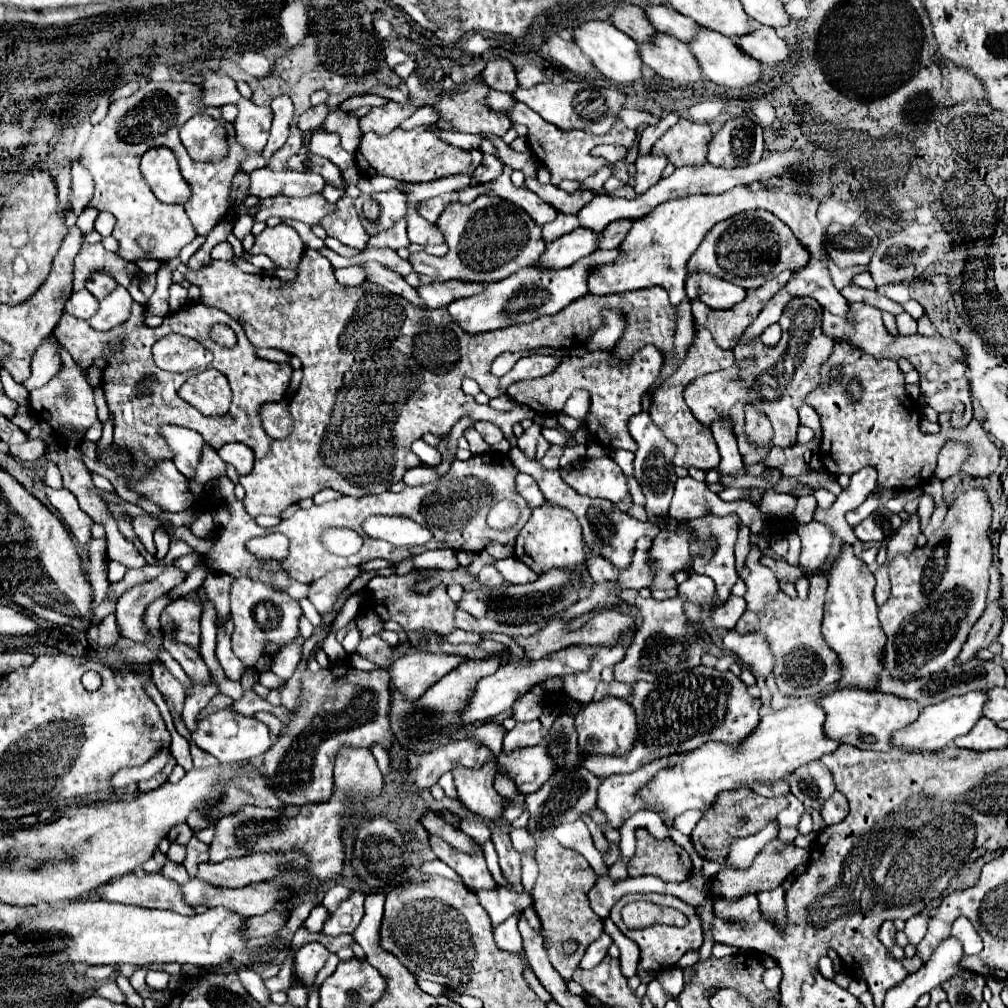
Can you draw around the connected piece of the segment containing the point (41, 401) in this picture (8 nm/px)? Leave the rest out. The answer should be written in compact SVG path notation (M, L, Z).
M62 350L62 356L64 368L44 388L36 388L30 392L30 406L42 420L46 420L58 434L62 434L66 442L70 442L74 434L84 434L96 422L96 404L92 396L92 386L84 380L72 356L66 350Z

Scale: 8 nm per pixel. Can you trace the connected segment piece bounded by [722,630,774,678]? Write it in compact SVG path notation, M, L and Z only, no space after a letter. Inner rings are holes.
M728 630L728 634L724 636L722 642L724 642L726 650L730 650L732 654L736 654L740 658L740 662L746 670L750 670L752 674L758 674L762 678L768 678L768 674L772 672L772 666L774 666L774 658L768 650L764 636L760 636L760 634L740 636L734 630Z

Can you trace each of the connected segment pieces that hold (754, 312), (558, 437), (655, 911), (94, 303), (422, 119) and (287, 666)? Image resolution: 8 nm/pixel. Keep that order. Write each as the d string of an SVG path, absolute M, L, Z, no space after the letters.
M780 272L780 276L766 282L764 286L750 288L746 292L746 298L728 310L712 310L700 300L694 300L692 302L694 322L710 330L714 342L720 348L730 350L736 344L736 340L742 336L744 328L760 314L764 304L790 280L790 276L792 272Z
M544 428L542 434L544 434L544 438L546 438L550 444L558 444L558 446L564 446L564 444L568 442L568 438L570 438L568 432L562 432L562 430L556 430L556 428L554 428L554 430Z
M647 902L636 905L629 903L621 911L624 924L634 930L652 926L652 924L668 924L668 926L686 926L688 920L682 912L664 910L664 907Z
M80 290L80 292L72 292L72 296L66 302L64 312L86 320L96 314L96 308L98 308L98 300L88 290Z
M422 106L422 108L418 108L418 110L414 112L414 116L410 116L408 120L404 120L404 122L400 124L400 128L410 130L410 128L414 128L414 126L420 126L420 124L434 124L434 122L438 122L436 110L430 108L430 106Z
M290 642L284 648L280 648L280 652L274 654L270 670L274 674L278 674L280 678L288 680L294 674L294 670L298 668L298 664L300 664L300 656L302 656L302 646L296 644L296 642Z

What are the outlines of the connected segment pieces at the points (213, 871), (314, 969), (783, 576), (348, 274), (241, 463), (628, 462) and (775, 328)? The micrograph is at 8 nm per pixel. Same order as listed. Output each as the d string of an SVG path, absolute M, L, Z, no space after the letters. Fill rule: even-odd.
M290 852L286 856L276 854L252 854L240 860L224 860L220 864L204 862L198 864L196 878L212 884L212 886L228 886L228 888L240 888L256 882L270 880L278 874L280 862L292 862L296 866L304 866L306 858L304 854Z
M308 942L308 944L300 946L294 956L298 982L304 986L312 986L316 980L316 974L320 972L320 968L326 962L326 956L328 956L326 948L318 942Z
M762 556L762 564L766 564L776 574L778 582L792 582L794 584L798 578L806 576L800 566L792 566L786 560L774 560L768 556Z
M350 266L350 268L334 270L334 276L336 276L336 280L342 286L359 286L366 280L365 272L360 266Z
M226 444L218 450L220 458L236 468L240 476L246 476L254 466L254 452L244 444Z
M610 450L610 456L612 456L612 460L616 460L618 462L618 466L622 468L622 472L626 474L626 476L632 476L632 460L634 460L634 454L632 452L628 452L628 450Z
M772 324L764 330L764 334L760 336L760 340L766 344L766 346L776 346L780 342L780 336L782 336L782 328L780 324Z

